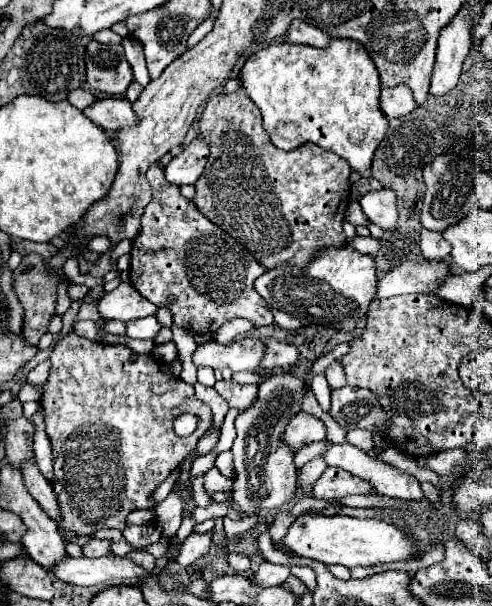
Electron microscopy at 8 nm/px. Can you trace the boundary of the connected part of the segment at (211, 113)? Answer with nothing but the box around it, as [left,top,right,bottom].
[192,86,350,270]

